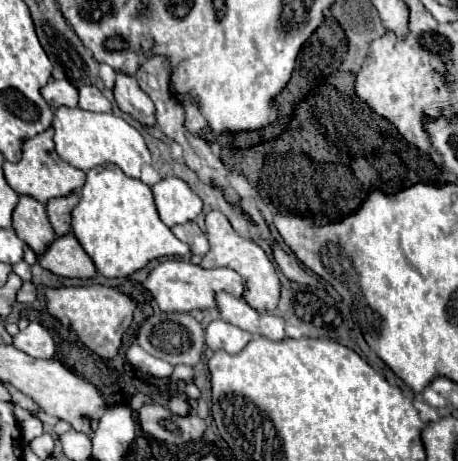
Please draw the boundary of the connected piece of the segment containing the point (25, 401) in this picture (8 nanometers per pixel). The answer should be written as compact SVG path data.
M5 383L5 389L11 393L11 401L15 403L15 405L19 405L21 409L25 409L25 411L31 411L31 413L35 413L35 411L41 411L41 407L31 399L31 397L27 397L25 393L21 393L19 389L15 389L11 383Z

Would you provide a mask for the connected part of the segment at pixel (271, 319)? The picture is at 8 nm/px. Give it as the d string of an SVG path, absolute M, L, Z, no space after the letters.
M219 293L217 309L219 309L223 321L237 325L243 331L267 337L271 341L283 341L287 337L285 321L281 317L271 315L271 313L261 313L261 311L249 307L239 297L233 297L229 293Z

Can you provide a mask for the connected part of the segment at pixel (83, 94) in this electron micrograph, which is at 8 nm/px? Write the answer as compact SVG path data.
M87 85L79 89L79 107L85 111L111 111L111 103L103 97L103 93L95 85Z

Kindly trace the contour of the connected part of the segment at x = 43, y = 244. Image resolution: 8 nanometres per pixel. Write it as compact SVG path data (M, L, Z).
M23 195L15 207L13 229L37 255L43 255L57 237L47 221L45 205L27 195Z

